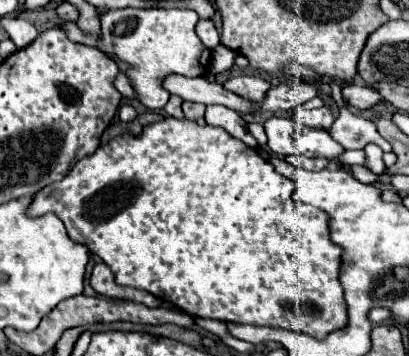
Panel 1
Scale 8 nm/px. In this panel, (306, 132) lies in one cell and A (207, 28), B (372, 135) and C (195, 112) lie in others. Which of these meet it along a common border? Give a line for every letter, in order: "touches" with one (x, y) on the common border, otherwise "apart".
A: apart
B: touches (335, 140)
C: apart

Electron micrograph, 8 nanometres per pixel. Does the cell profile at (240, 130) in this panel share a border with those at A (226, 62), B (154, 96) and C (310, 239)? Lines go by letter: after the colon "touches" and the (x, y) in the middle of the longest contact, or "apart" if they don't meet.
A: apart
B: apart
C: touches (232, 135)

